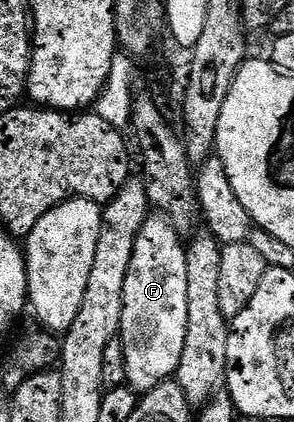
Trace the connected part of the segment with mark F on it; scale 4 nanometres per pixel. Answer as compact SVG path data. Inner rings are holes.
M147 217L146 225L138 233L132 264L124 280L120 343L122 342L122 354L126 357L126 378L131 383L126 382L138 392L149 392L153 386L159 386L161 382L177 375L180 356L184 352L184 340L188 336L187 247L178 233L168 225L165 217L154 217Z

